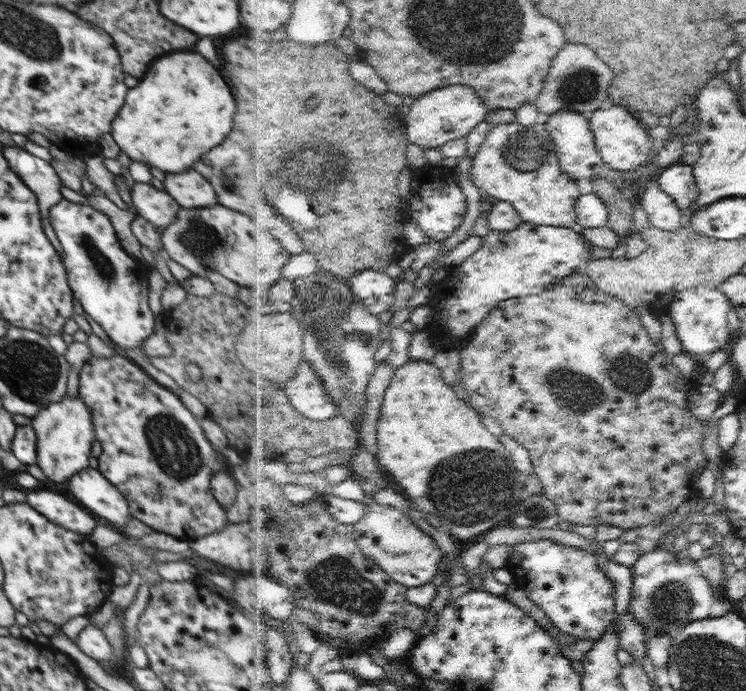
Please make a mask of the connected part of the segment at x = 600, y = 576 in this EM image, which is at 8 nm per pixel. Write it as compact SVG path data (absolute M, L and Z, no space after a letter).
M538 540L537 542L522 542L511 546L508 566L515 576L515 583L523 589L531 600L546 613L553 625L564 633L581 640L602 640L608 629L615 625L617 614L616 586L608 572L604 570L597 554L592 554L584 548L566 546L556 540Z

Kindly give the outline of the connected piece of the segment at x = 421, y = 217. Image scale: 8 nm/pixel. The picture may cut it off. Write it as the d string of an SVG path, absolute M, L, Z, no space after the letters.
M426 164L414 173L412 192L408 203L412 207L412 220L427 234L427 236L440 242L447 242L452 234L467 220L468 197L463 186L457 181L456 168Z

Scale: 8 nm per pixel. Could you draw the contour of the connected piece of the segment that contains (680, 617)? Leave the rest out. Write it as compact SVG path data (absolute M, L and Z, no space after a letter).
M653 537L646 544L646 552L640 557L640 561L633 566L634 570L634 596L631 604L631 612L645 628L655 630L655 635L670 634L678 635L681 629L692 625L694 622L703 620L710 616L710 604L714 598L714 590L700 574L697 561L692 558L680 559L674 550L664 550L660 544L654 542Z

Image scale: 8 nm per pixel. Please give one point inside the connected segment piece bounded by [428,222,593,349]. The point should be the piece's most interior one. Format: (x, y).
(515, 264)

